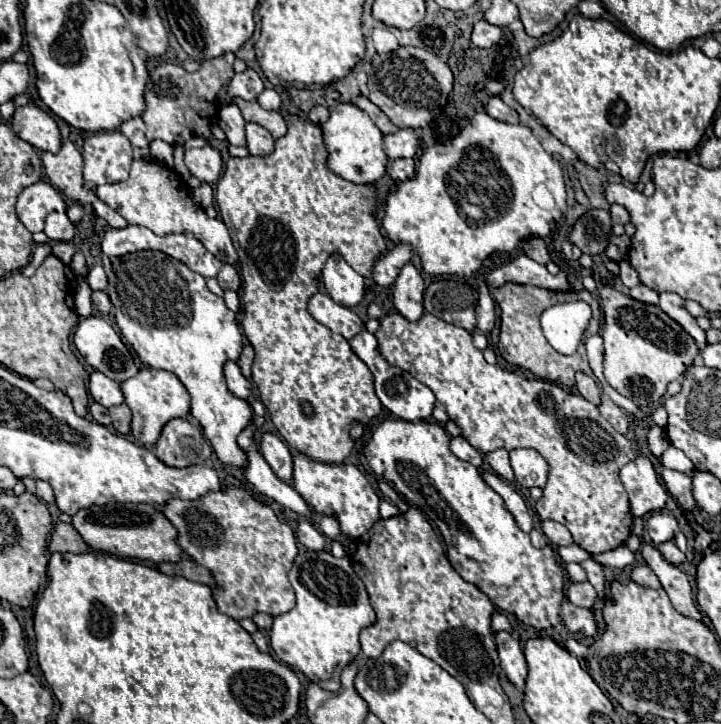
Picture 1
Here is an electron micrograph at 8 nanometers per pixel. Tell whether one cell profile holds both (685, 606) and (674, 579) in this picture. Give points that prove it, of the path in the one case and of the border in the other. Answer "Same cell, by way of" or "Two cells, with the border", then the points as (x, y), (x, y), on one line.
Same cell, by way of (686, 593)

